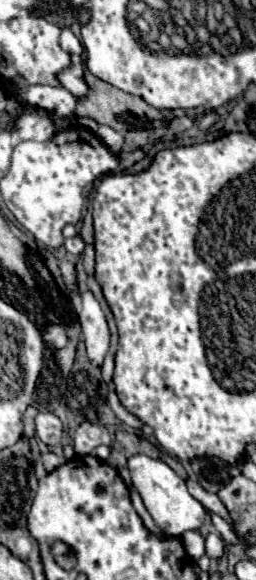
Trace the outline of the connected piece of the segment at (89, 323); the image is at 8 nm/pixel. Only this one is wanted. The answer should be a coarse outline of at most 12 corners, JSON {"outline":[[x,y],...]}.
{"outline":[[83,292],[81,326],[91,364],[109,350],[109,326],[91,294]]}

